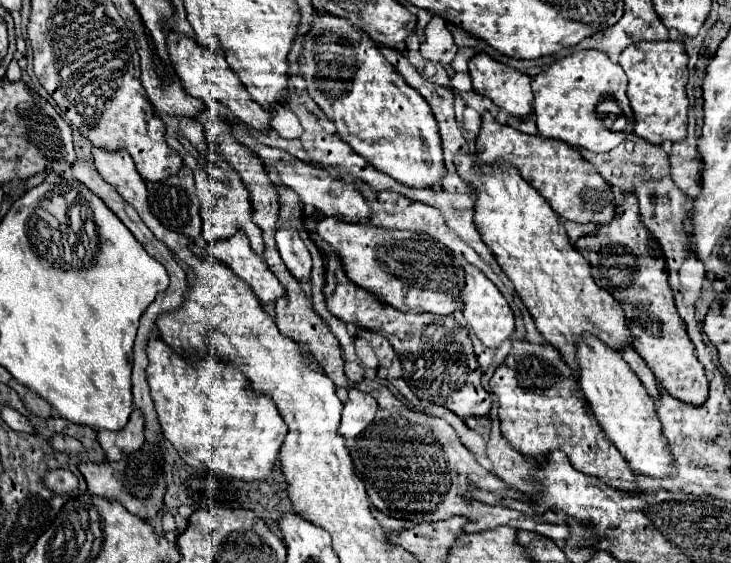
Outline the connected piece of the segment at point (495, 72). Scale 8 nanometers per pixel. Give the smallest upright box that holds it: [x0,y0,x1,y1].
[468,53,532,117]

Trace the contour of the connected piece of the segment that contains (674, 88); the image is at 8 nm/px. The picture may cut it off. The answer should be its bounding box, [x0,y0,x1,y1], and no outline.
[620,41,688,145]

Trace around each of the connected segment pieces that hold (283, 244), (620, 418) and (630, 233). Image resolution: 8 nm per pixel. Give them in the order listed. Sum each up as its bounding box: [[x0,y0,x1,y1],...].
[[276,227,312,281],[576,337,676,479],[576,193,708,405]]

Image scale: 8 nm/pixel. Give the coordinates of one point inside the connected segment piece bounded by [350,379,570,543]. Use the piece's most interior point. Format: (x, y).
(414, 467)

